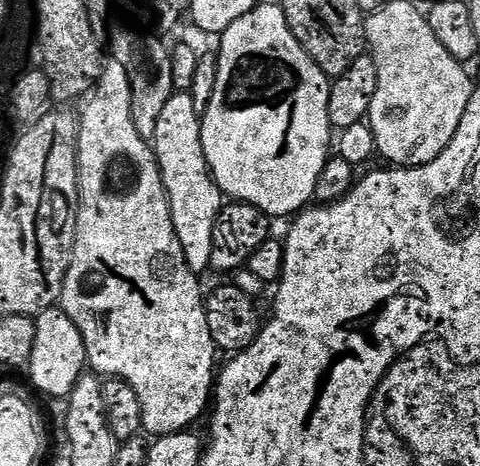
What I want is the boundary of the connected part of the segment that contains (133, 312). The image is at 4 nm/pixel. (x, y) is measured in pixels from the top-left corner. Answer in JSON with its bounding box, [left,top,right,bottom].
[59,67,219,439]

